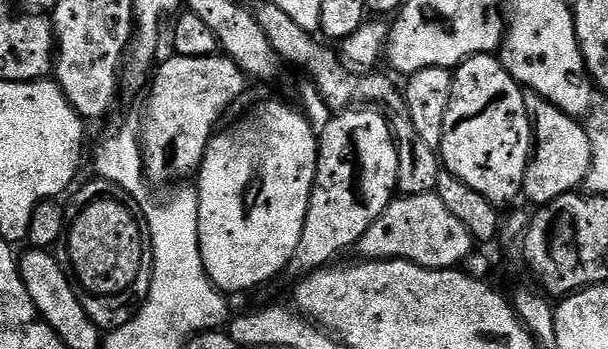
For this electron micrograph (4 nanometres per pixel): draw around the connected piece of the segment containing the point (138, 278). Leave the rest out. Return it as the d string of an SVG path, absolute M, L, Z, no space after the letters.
M92 180L73 197L75 204L89 206L78 217L72 207L65 210L65 236L56 246L55 256L79 303L83 303L83 311L87 311L98 329L112 331L129 322L147 299L153 278L153 248L145 216L134 197L127 195L127 191L123 191L112 181Z

